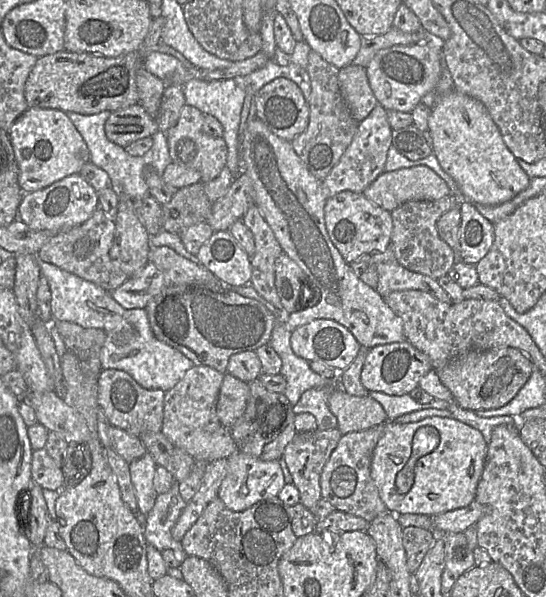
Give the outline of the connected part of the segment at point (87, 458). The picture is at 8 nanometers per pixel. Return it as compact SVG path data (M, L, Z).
M69 443L60 466L63 489L79 484L90 472L92 457L87 443Z

